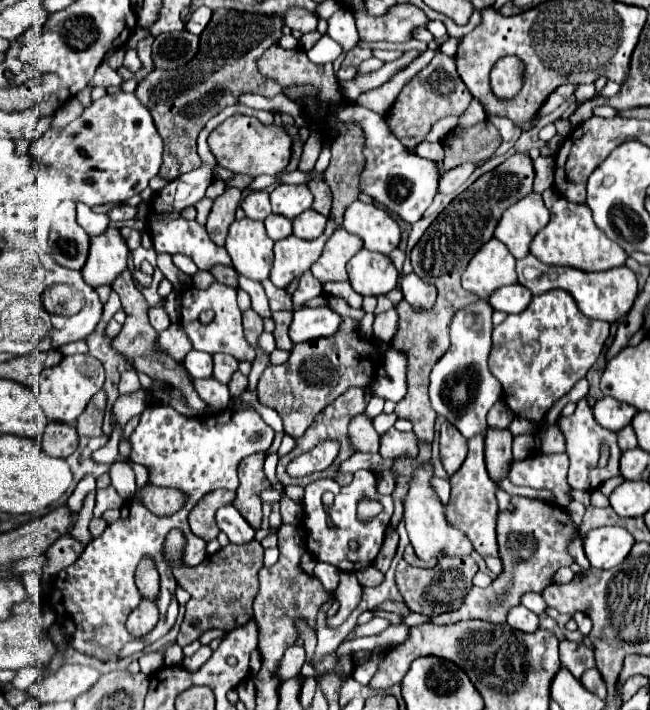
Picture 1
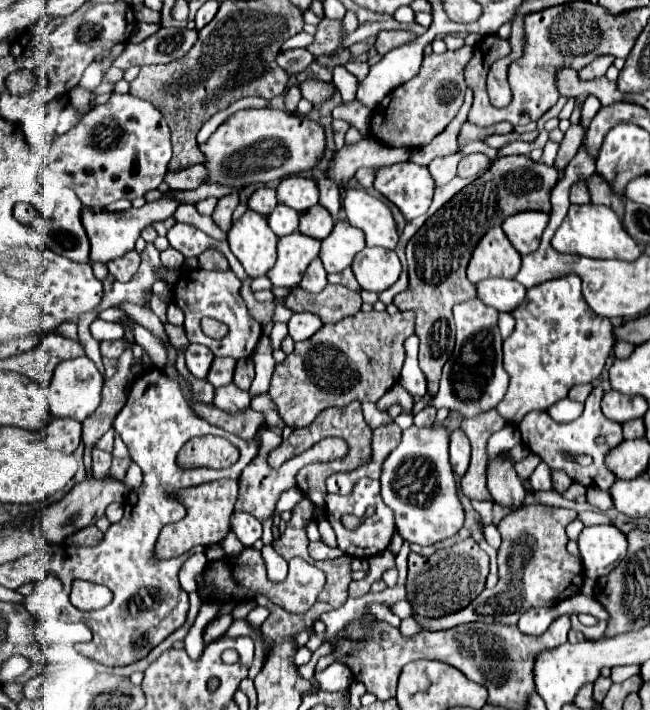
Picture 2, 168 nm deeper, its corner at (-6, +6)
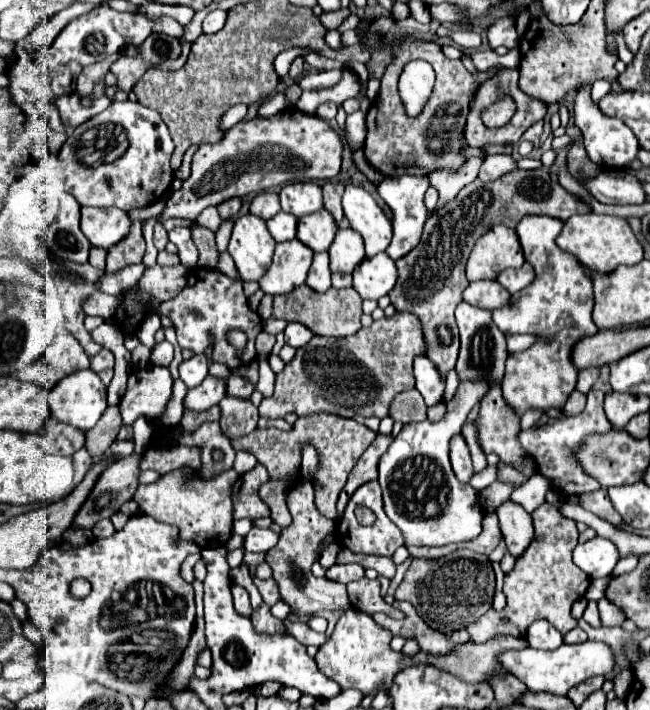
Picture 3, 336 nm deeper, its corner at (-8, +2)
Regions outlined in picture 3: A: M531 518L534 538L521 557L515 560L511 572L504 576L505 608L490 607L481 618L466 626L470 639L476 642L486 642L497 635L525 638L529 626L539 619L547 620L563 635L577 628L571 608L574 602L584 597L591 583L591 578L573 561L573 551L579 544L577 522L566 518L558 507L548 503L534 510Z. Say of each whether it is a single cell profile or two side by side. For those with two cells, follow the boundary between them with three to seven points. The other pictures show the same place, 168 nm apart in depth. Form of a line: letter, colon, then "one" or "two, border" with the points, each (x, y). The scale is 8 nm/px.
A: one

